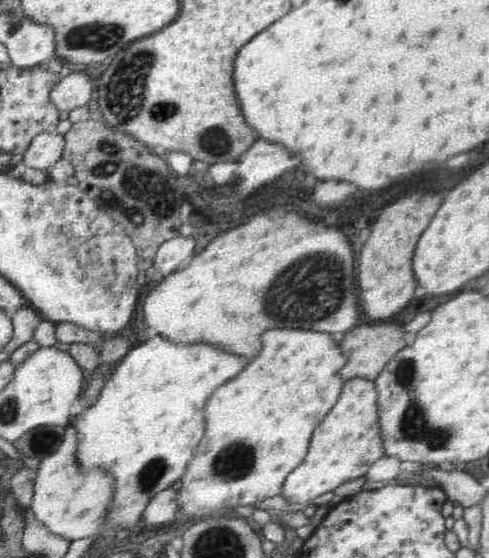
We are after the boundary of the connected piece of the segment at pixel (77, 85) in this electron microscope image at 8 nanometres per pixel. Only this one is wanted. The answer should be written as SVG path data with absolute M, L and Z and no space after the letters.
M71 73L55 87L51 98L61 110L71 112L88 105L92 101L92 93L94 93L94 85L90 75Z

